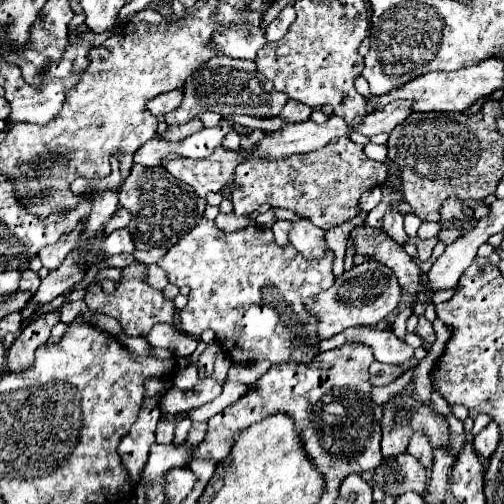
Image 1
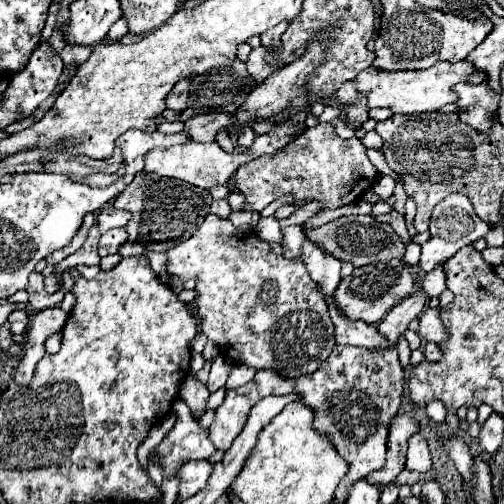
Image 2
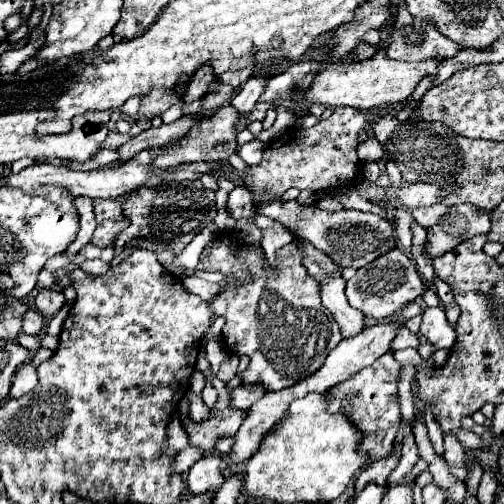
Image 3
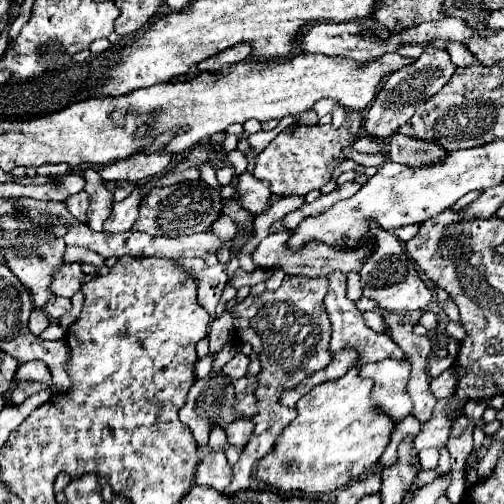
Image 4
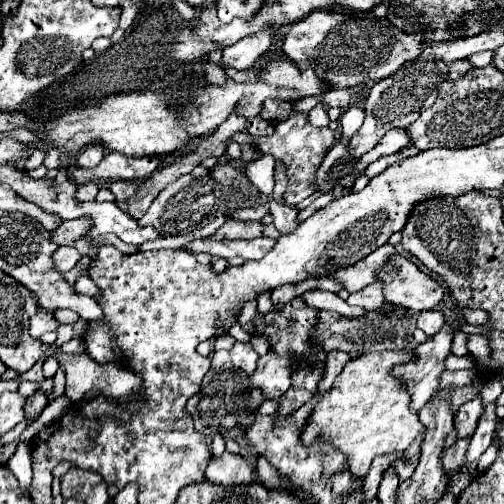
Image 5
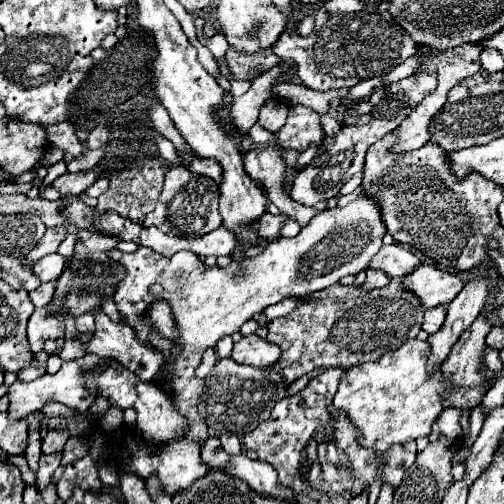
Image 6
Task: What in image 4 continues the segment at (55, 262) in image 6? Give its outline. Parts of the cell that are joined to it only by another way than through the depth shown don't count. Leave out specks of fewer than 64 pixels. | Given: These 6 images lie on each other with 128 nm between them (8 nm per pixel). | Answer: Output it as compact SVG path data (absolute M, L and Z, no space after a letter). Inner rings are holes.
M68 246L66 248L66 264L72 264L72 262L90 264L90 266L98 266L98 268L104 266L104 258L100 254L96 254L90 248L80 248L80 246Z

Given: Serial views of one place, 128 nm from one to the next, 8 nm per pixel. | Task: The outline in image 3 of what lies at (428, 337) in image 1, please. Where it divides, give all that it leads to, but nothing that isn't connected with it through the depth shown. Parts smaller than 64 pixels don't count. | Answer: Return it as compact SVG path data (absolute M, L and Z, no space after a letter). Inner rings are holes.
M440 306L424 310L422 326L420 326L420 336L424 340L428 340L430 344L434 344L436 348L446 348L446 350L450 350L454 340L456 340L456 332L448 324L446 314L444 314L444 310Z

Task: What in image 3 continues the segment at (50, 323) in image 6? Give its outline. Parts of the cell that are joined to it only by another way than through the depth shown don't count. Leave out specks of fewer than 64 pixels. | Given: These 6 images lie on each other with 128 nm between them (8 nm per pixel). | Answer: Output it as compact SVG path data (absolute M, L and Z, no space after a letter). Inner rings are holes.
M28 310L24 316L22 316L22 330L26 334L40 334L44 328L44 316L36 310Z

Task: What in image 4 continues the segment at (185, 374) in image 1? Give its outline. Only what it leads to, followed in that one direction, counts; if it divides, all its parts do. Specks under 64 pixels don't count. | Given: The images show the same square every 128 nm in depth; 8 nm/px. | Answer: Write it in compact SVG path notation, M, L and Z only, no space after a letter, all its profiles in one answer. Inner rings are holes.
M212 426L210 428L210 450L222 450L224 446L226 446L226 432L224 432L224 428L220 428L220 426Z

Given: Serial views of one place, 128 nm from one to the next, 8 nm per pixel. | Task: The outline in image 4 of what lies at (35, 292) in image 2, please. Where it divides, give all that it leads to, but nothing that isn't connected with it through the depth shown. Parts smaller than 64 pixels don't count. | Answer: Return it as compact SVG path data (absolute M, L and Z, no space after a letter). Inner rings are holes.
M52 296L52 300L48 300L48 304L44 306L46 314L54 320L58 320L60 316L64 316L68 310L70 310L70 300L68 298L58 298L58 296Z

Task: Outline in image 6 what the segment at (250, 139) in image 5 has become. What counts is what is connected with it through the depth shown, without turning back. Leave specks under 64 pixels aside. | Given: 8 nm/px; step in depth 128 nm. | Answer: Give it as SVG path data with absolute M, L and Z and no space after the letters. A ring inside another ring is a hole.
M290 106L286 124L276 134L276 144L284 150L296 150L302 152L310 146L322 146L324 144L324 130L320 124L320 116L306 106Z

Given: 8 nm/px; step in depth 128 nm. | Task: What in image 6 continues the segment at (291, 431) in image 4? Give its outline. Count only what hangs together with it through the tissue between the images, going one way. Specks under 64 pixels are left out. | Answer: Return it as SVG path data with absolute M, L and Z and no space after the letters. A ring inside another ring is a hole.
M408 340L398 350L380 356L380 360L368 364L356 364L356 368L344 370L332 410L344 410L352 426L358 428L358 442L374 452L386 452L392 444L406 444L418 438L426 438L434 420L444 410L442 406L442 372L428 374L426 360L430 346L426 340Z

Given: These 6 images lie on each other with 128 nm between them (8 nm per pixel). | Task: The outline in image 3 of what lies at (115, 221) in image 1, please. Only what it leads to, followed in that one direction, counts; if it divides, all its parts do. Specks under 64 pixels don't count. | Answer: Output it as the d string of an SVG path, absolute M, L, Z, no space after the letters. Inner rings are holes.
M96 200L94 202L94 212L96 212L96 220L122 220L122 210L120 204L116 200Z

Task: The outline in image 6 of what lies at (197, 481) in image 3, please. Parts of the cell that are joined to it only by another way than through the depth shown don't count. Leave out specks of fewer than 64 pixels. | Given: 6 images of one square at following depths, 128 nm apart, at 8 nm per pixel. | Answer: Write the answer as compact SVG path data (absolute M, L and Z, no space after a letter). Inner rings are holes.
M236 454L236 456L230 456L230 464L226 464L220 470L224 470L224 474L244 480L252 490L256 490L262 496L276 496L276 498L294 502L294 492L278 484L278 474L268 462L250 460L246 454Z

